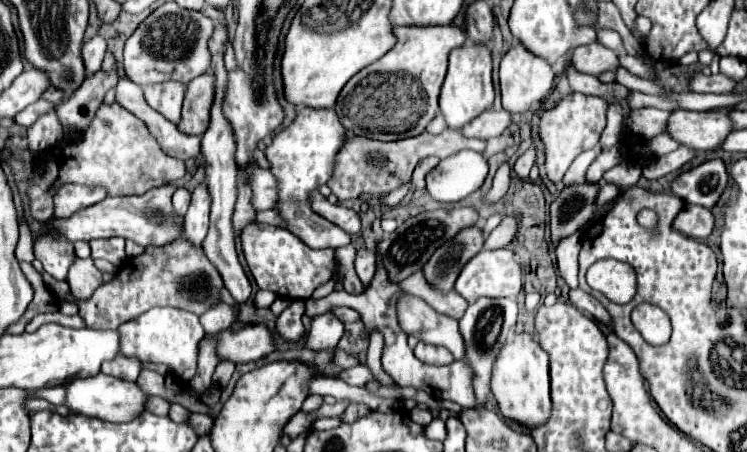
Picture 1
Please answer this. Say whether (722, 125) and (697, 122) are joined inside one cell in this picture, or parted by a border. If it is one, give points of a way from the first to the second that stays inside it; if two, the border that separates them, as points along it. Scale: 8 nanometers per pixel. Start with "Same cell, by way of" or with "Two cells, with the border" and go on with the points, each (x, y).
Same cell, by way of (710, 126)

